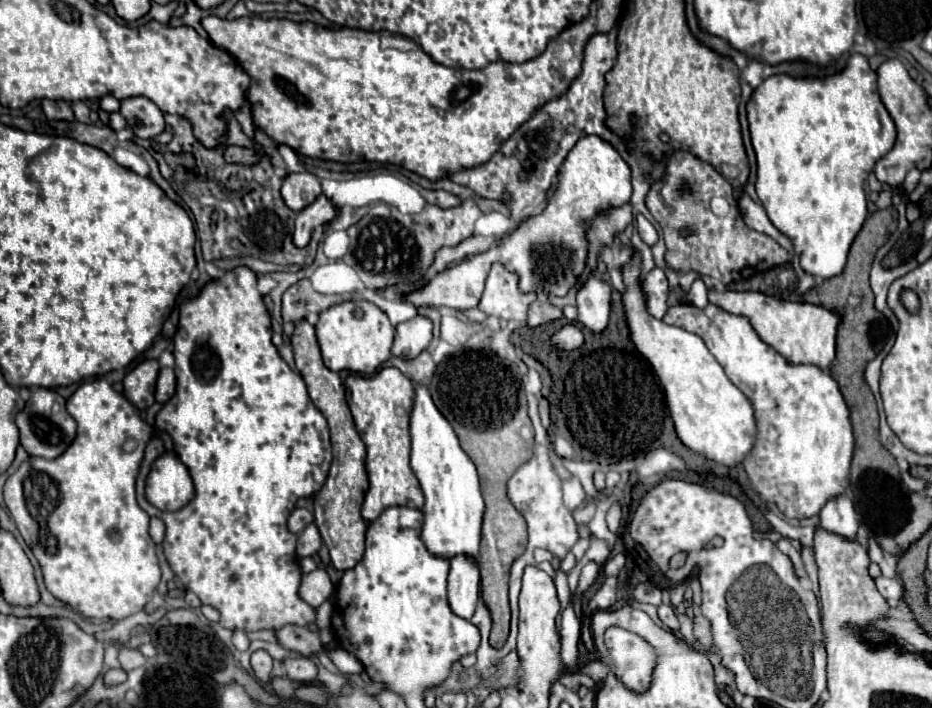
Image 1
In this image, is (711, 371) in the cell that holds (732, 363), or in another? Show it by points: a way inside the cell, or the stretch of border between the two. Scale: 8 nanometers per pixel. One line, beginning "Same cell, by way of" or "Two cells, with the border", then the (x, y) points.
Two cells, with the border (696, 335), (703, 339), (707, 349), (715, 356), (715, 359), (719, 361), (721, 367), (725, 370), (727, 377), (749, 399)

